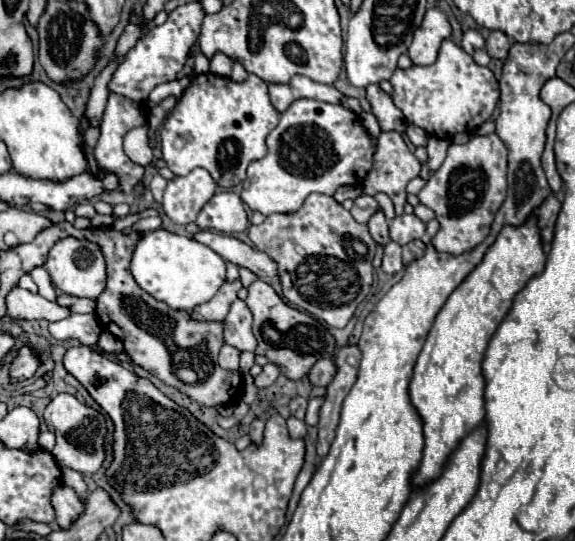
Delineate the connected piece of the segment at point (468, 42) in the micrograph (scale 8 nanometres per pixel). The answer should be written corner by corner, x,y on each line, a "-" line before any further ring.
475,29
465,31
465,35
463,35
463,49
469,55
473,55
477,49
483,49
483,47
485,47
485,37
479,31
475,31

